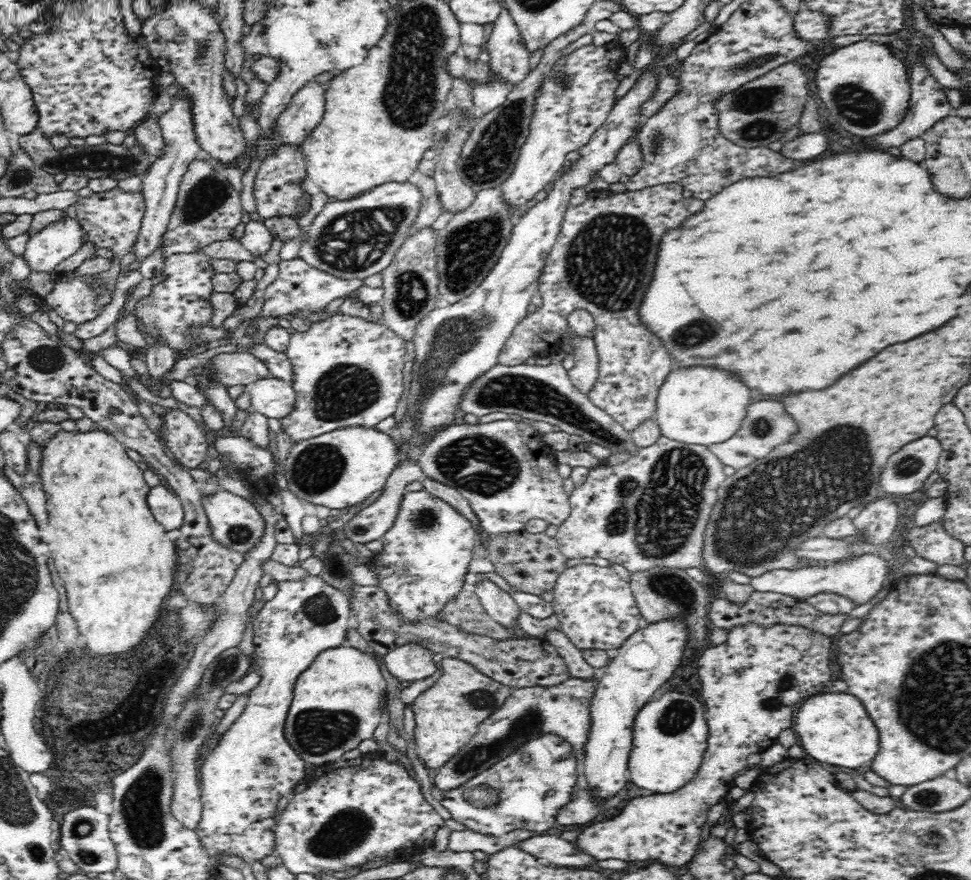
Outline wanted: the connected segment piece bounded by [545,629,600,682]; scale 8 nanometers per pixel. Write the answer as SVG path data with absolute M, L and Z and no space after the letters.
M548 630L545 638L552 647L556 648L560 657L566 661L571 678L578 678L579 680L584 680L585 682L597 680L600 672L591 664L586 663L586 660L583 658L582 651L575 648L574 644L570 642L569 638L566 637L560 630Z

